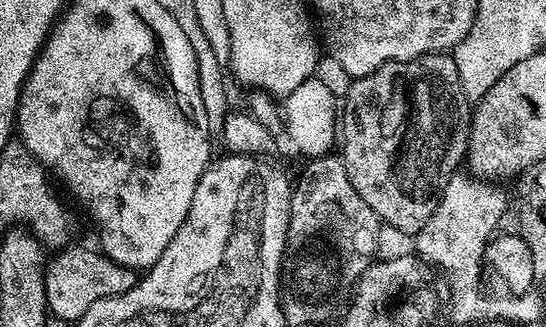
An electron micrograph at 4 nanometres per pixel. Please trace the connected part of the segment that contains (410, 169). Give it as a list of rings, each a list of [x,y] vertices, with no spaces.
[[[427,52],[425,56],[419,56],[413,60],[386,62],[370,74],[355,77],[349,84],[352,85],[348,88],[348,101],[345,104],[343,101],[342,104],[342,140],[344,136],[342,159],[350,182],[354,184],[354,190],[358,190],[358,194],[362,194],[362,200],[366,202],[366,206],[370,206],[370,210],[374,210],[374,214],[380,217],[387,227],[389,224],[390,227],[397,228],[400,232],[409,232],[409,234],[420,232],[422,226],[426,222],[430,222],[434,210],[438,210],[440,195],[446,190],[450,178],[457,175],[459,168],[456,167],[459,164],[463,165],[468,155],[468,133],[472,126],[473,109],[470,107],[470,99],[463,92],[458,68],[453,57],[443,52]]]

